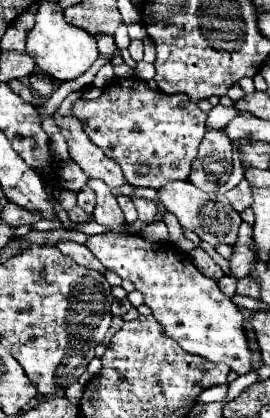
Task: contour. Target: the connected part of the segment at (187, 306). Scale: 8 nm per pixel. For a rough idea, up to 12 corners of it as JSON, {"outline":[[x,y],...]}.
{"outline":[[91,235],[187,353],[251,371],[245,317],[225,273],[137,235]]}

